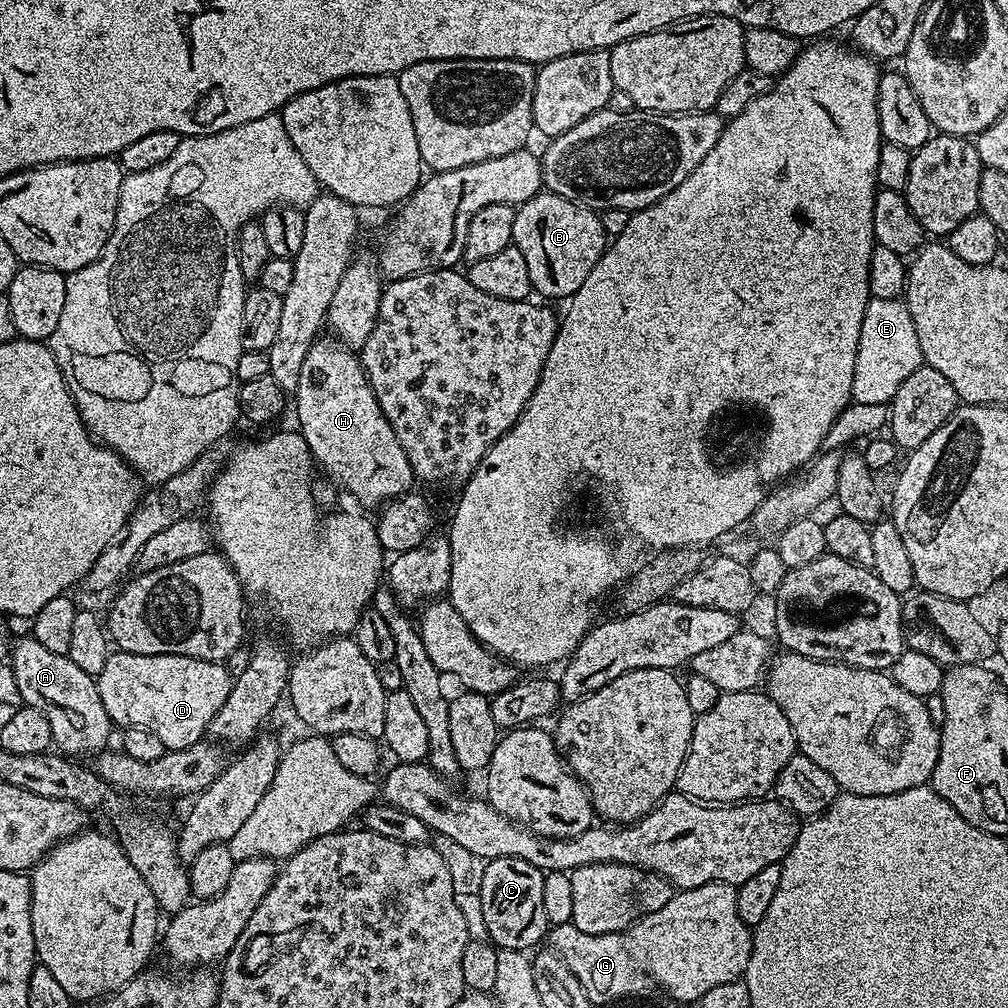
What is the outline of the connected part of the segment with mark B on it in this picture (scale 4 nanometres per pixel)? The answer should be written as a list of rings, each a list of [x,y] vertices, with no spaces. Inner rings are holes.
[[[541,190],[537,196],[516,208],[512,244],[518,250],[522,250],[522,258],[526,258],[526,270],[530,270],[530,282],[537,293],[541,292],[544,296],[571,298],[578,290],[578,286],[586,282],[590,270],[594,270],[594,266],[602,258],[606,237],[599,215],[587,204],[580,204],[576,200]]]

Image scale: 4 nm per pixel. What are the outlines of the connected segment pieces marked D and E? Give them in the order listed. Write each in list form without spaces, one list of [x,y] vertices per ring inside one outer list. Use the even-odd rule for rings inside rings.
[[[116,650],[109,655],[106,666],[102,666],[102,674],[95,677],[95,682],[98,686],[98,694],[102,698],[102,706],[106,706],[106,714],[112,719],[113,725],[150,730],[150,734],[158,734],[158,738],[162,738],[165,749],[171,750],[188,747],[192,743],[198,743],[205,739],[206,733],[212,727],[212,719],[216,717],[218,710],[222,710],[222,702],[226,702],[226,698],[230,694],[233,678],[223,663],[214,660],[199,660],[198,658],[186,658],[185,656],[174,656],[172,654],[147,656],[146,654],[130,654],[129,652]]]
[[[870,298],[859,331],[852,400],[862,404],[888,404],[899,386],[923,365],[917,330],[908,306],[901,299]]]

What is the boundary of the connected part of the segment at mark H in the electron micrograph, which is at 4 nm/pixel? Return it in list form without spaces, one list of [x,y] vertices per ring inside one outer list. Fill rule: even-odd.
[[[317,339],[310,346],[310,354],[306,354],[306,362],[302,362],[302,378],[298,378],[294,393],[296,420],[300,423],[298,431],[312,451],[313,461],[324,467],[325,474],[338,487],[345,488],[358,503],[379,509],[389,500],[413,491],[412,467],[406,458],[406,450],[402,450],[402,442],[398,442],[398,434],[394,434],[386,414],[382,414],[382,406],[378,406],[378,398],[366,378],[359,355],[339,342],[324,339]]]

